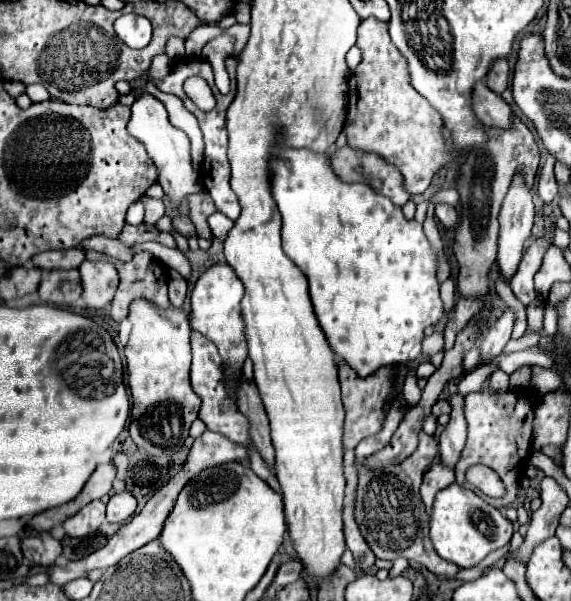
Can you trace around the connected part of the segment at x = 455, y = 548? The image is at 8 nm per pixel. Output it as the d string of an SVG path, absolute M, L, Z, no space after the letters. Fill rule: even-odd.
M456 482L440 490L430 512L430 540L440 558L458 564L460 568L478 566L490 552L502 548L512 538L512 524L508 518L476 496L472 490Z

